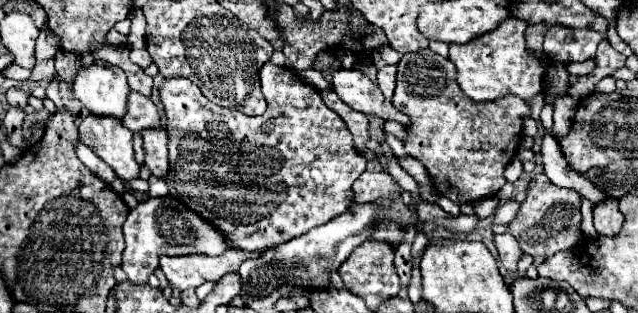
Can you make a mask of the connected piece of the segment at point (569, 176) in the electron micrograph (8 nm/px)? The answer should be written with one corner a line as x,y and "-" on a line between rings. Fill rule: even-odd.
545,134
542,140
541,156
543,156
543,166
545,166
545,174
551,182
555,182
557,186
563,186
563,188
573,188
579,192
581,198
587,198
591,204
599,204
599,202
605,202
609,198
609,194
601,188
597,188
585,174
579,174
575,172
563,152
561,152
561,146
559,142
551,136
551,134

